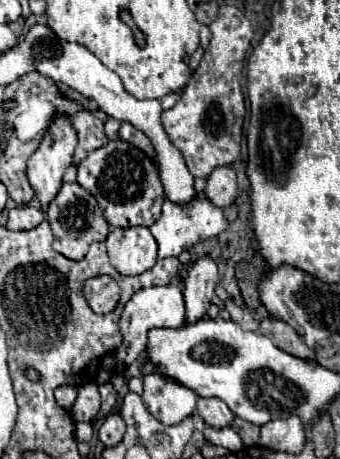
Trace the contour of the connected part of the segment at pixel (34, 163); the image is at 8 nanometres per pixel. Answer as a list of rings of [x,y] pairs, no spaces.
[[[56,114],[54,120],[50,122],[50,126],[46,128],[46,134],[44,134],[38,150],[28,160],[28,180],[30,180],[30,186],[34,188],[36,196],[42,202],[42,210],[48,208],[50,200],[60,190],[60,186],[62,186],[62,174],[72,164],[72,156],[74,156],[76,144],[78,144],[78,136],[76,136],[76,130],[74,130],[74,126],[70,122],[70,116]]]

